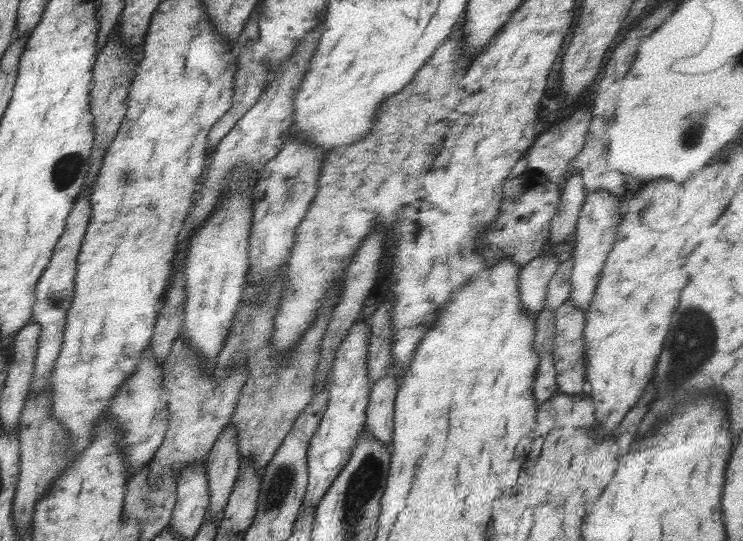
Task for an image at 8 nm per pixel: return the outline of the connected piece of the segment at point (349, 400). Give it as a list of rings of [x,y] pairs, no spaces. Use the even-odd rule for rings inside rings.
[[[357,320],[349,329],[348,334],[338,346],[333,360],[329,380],[329,402],[323,414],[318,432],[311,440],[307,451],[307,462],[310,465],[310,484],[304,507],[318,506],[323,496],[331,489],[336,478],[342,472],[347,462],[352,458],[352,450],[356,448],[357,438],[365,431],[367,425],[367,406],[371,396],[372,378],[369,374],[369,338],[372,337],[371,324]]]

